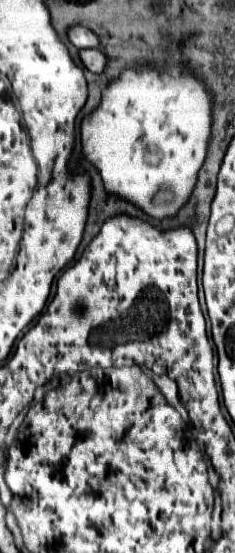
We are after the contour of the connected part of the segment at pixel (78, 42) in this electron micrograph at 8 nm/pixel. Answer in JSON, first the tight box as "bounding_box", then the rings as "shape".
{"bounding_box":[67,26,99,48],"shape":[[[83,26],[69,28],[67,38],[77,48],[97,48],[97,44],[99,44],[99,38],[93,32],[89,32],[87,28],[83,28]]]}

